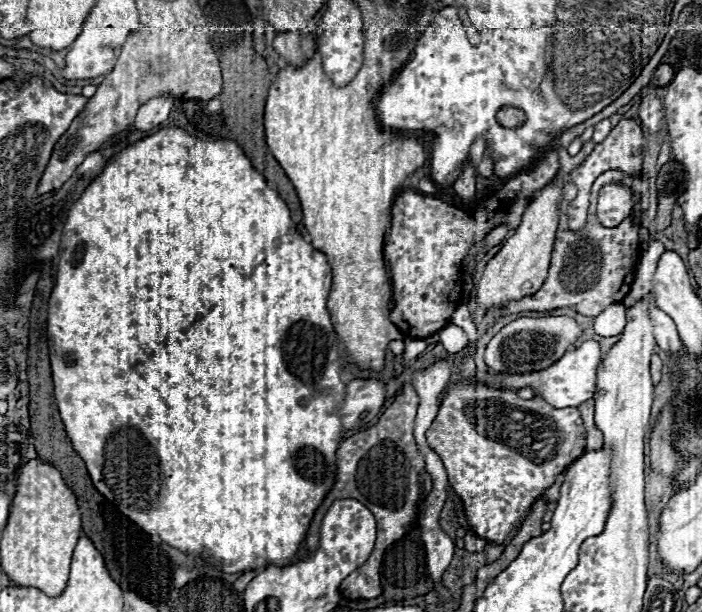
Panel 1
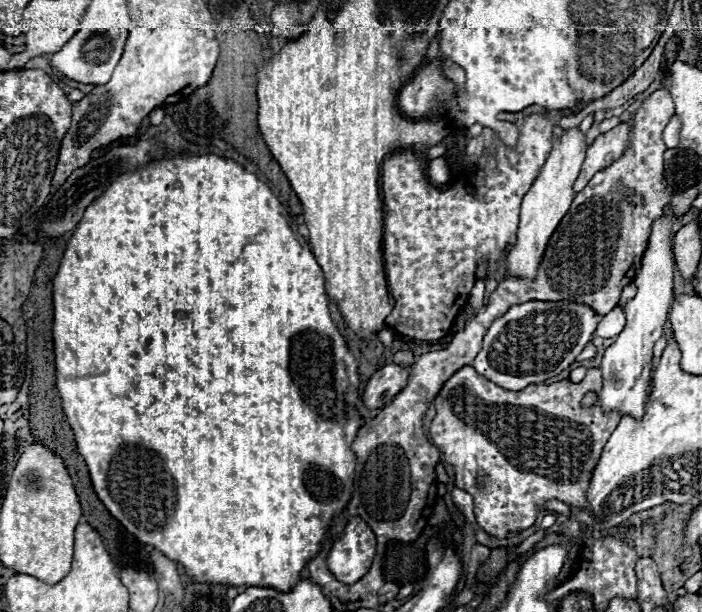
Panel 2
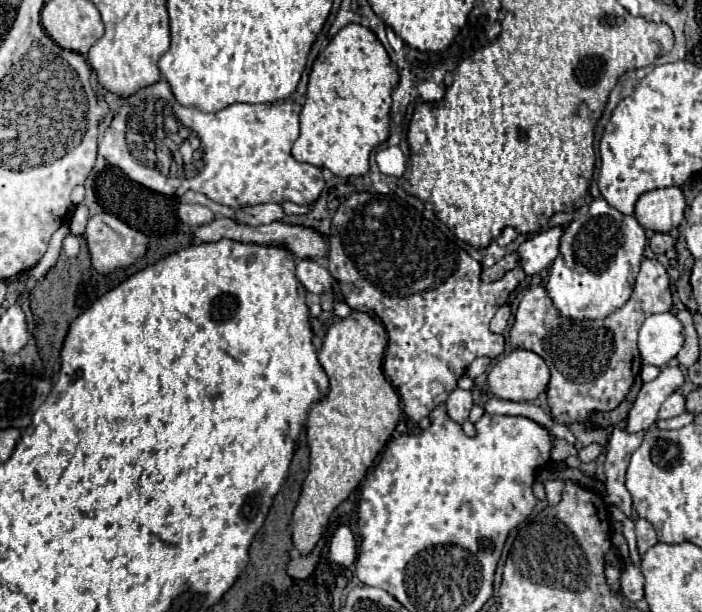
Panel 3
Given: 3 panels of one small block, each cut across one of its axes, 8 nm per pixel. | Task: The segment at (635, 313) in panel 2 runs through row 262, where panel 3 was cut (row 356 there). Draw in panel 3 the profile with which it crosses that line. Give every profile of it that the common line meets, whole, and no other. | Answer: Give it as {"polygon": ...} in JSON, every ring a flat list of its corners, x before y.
{"polygon":[[672,312,652,314,644,320,638,336,638,350,644,364,666,366,684,344,684,330]]}

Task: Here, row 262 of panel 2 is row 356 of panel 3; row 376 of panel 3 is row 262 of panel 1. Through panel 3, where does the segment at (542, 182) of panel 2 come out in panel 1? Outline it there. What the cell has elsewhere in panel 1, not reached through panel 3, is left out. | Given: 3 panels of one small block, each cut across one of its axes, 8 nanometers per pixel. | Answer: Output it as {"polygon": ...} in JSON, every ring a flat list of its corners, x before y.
{"polygon":[[564,178,556,184,550,182,540,190,538,198,534,198,526,208,518,230,506,240,502,250,486,264,476,292,476,304,482,314,486,314,492,308,504,308,508,306,508,302,518,302,526,296,532,296,542,288,550,264,554,234,558,228,558,202,562,196,562,186]]}

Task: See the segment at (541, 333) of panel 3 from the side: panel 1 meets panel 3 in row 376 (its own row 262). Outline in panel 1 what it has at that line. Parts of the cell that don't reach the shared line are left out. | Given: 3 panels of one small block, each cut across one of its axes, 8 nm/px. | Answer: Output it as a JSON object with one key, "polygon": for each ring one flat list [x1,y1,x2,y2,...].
{"polygon":[[608,170,608,172,600,174,592,186,586,228,582,232,568,232,568,226,566,226,566,222,562,222,562,216,560,216,558,230,556,230,556,242,554,242,554,250,552,250,552,260,550,260,550,268,548,268,548,278,544,280,542,288,530,298,524,298,520,302,512,302,502,310,488,312,484,316,484,320,478,324,480,336,490,326,494,326,494,322,500,316,508,316,508,314,516,314,516,312,524,312,524,310,544,312,544,310,570,306,584,316,598,316,608,304,620,302,630,292,630,284,634,280,636,256,638,256,638,248,640,248,638,216,628,216,616,228,604,228,602,224,598,224,598,218,596,218,598,192,611,182,626,182,636,194,651,195,648,180,642,174,630,176,620,170]]}

